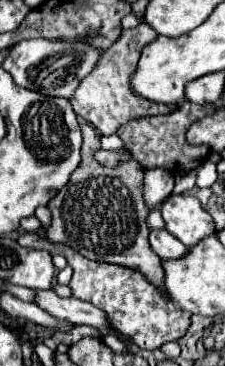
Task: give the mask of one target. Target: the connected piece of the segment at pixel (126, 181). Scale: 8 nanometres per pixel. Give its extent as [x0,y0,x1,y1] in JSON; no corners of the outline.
[46,123,166,293]

